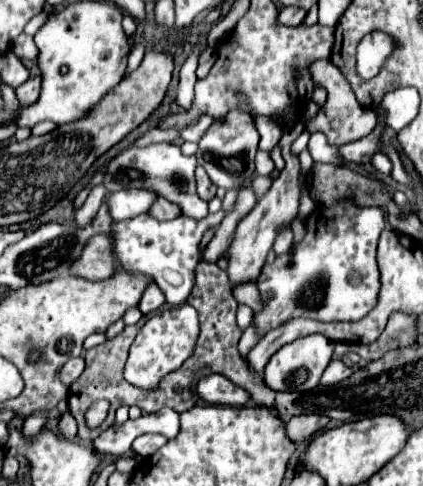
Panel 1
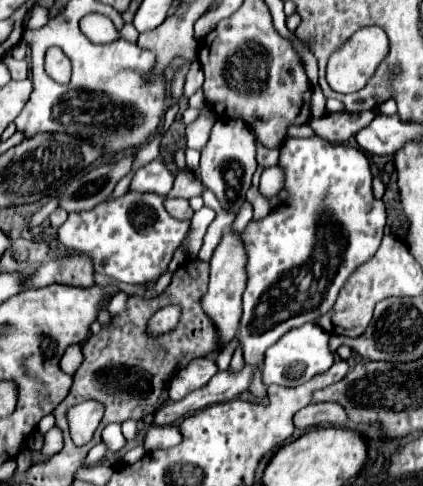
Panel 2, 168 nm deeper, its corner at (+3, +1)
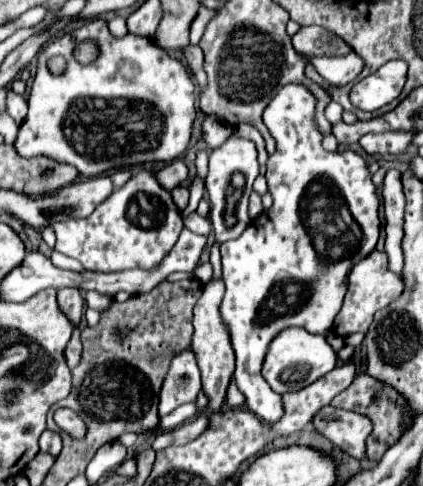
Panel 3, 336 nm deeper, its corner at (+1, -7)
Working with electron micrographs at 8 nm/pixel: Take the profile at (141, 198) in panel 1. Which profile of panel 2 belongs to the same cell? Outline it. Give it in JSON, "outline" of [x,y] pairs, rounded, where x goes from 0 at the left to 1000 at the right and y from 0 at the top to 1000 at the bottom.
{"outline":[[[369,325],[355,337],[336,342],[317,358],[307,387],[331,391],[331,395],[369,395],[369,399],[392,403],[402,395],[407,379],[411,379],[411,358],[392,346],[383,325]]]}

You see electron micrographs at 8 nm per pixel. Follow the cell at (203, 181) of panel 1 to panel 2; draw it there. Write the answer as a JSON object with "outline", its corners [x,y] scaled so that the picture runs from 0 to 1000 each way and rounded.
{"outline":[[[421,354],[416,358],[416,370],[411,370],[411,387],[397,395],[402,407],[440,407],[449,412],[454,403],[473,403],[478,399],[478,374],[463,374],[454,366],[444,366],[435,354]]]}

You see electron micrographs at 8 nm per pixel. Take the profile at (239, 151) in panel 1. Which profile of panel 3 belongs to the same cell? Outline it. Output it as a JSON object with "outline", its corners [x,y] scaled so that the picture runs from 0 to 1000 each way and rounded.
{"outline":[[[544,280],[525,300],[496,313],[496,350],[487,362],[487,395],[501,420],[496,432],[496,453],[506,465],[506,494],[515,502],[563,490],[577,469],[586,469],[591,449],[586,449],[586,407],[596,395],[596,379],[610,362],[610,313],[600,292],[567,284],[567,280]]]}

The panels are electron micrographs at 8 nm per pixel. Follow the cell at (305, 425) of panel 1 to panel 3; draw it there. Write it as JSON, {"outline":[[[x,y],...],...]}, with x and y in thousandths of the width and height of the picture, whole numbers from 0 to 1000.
{"outline":[[[766,835],[742,860],[738,872],[747,889],[766,893],[794,918],[818,926],[827,938],[846,947],[865,947],[865,897],[879,885],[879,868],[865,856],[842,848],[799,844],[785,835]]]}

